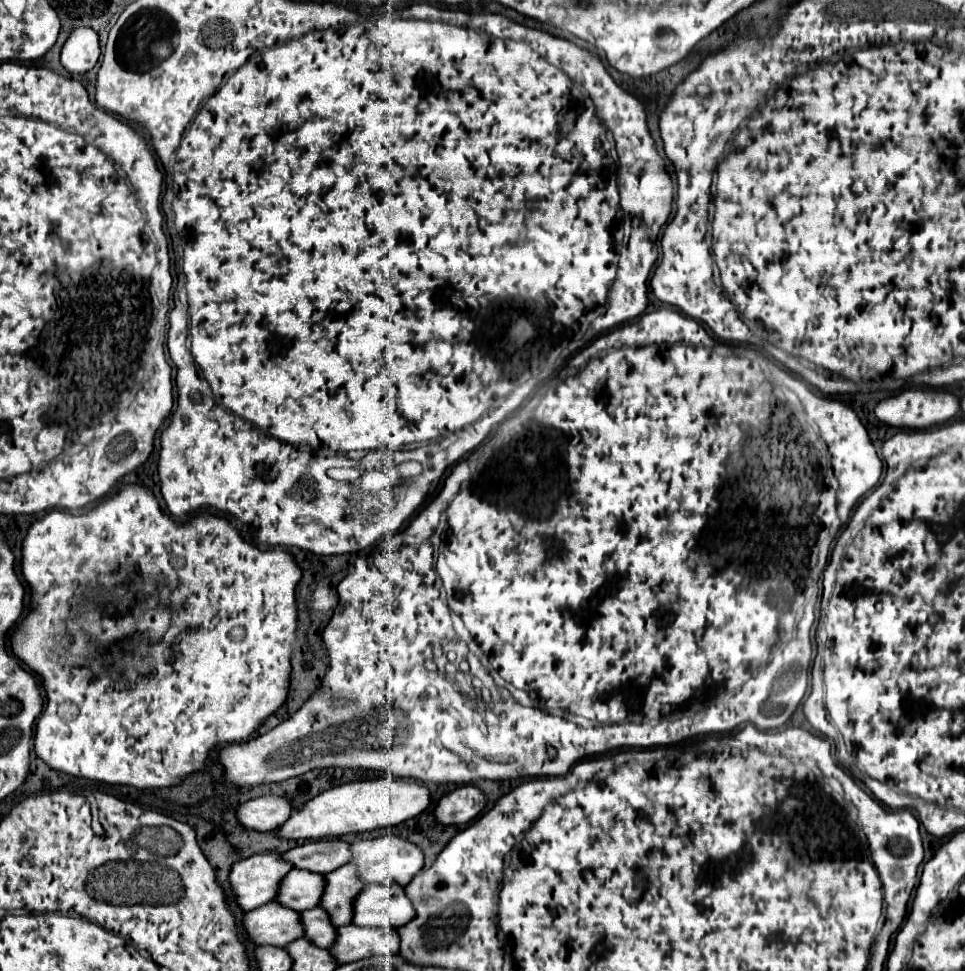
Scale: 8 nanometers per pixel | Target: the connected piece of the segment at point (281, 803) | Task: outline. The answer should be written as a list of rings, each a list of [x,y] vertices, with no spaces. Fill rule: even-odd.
[[[260,797],[238,807],[238,821],[254,831],[272,831],[288,821],[294,809],[294,797]]]

